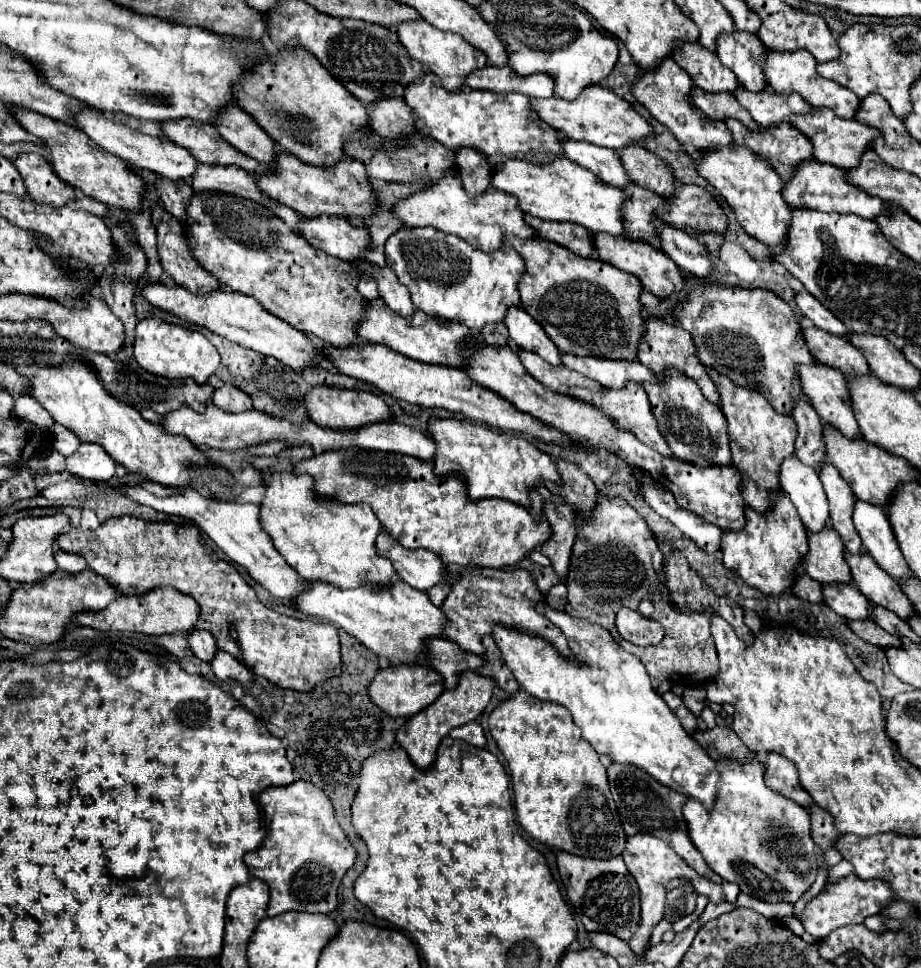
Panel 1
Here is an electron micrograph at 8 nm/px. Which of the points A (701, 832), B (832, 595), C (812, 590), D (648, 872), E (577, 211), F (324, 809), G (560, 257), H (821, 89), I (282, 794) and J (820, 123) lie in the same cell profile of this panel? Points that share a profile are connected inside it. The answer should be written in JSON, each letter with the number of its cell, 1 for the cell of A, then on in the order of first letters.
{"A":1,"B":2,"C":3,"D":4,"E":5,"F":6,"G":7,"H":8,"I":6,"J":9}

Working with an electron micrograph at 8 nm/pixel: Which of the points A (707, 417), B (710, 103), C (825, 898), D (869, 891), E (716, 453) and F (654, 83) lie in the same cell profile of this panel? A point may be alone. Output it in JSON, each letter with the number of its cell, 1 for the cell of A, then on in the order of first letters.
{"A":1,"B":2,"C":3,"D":3,"E":1,"F":4}

